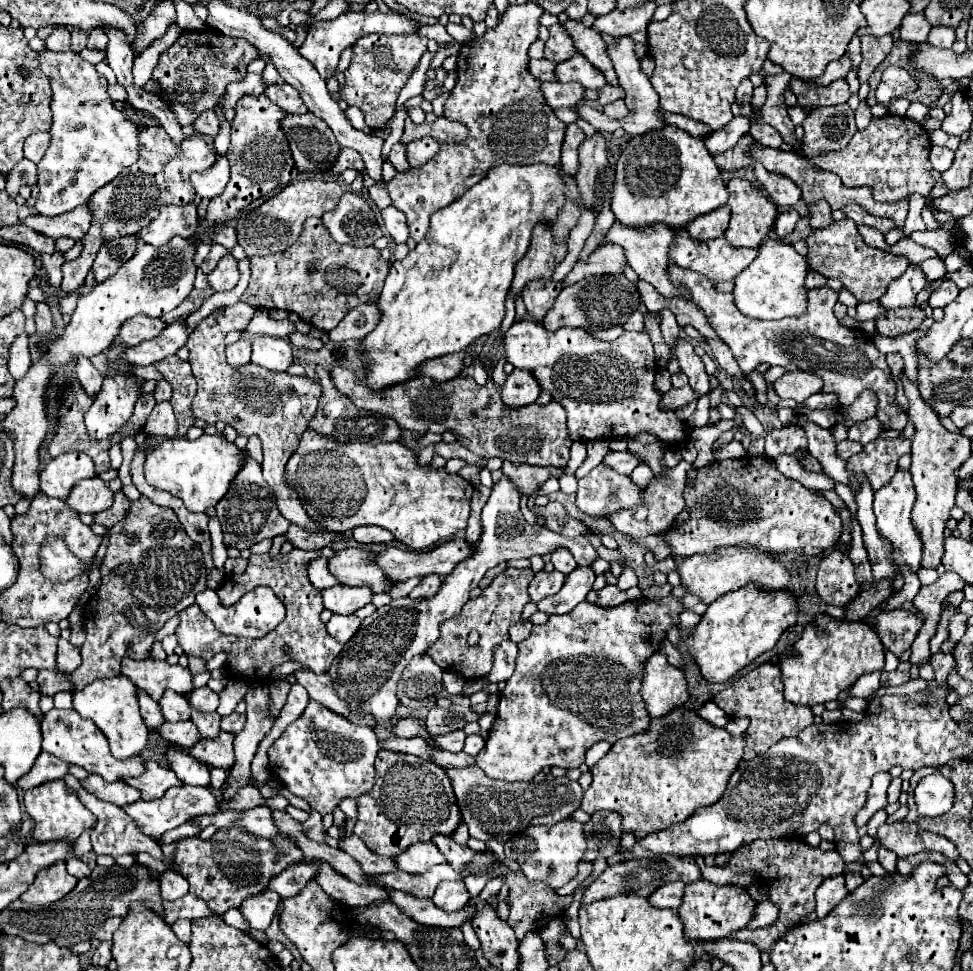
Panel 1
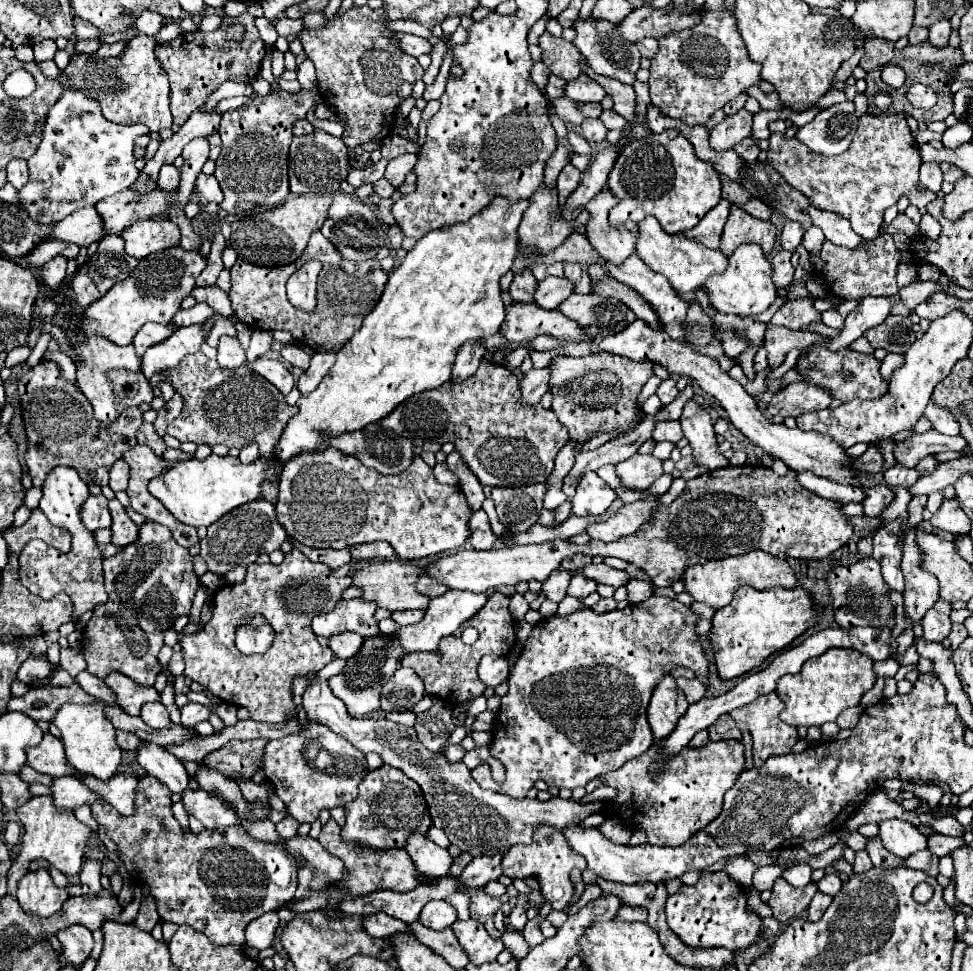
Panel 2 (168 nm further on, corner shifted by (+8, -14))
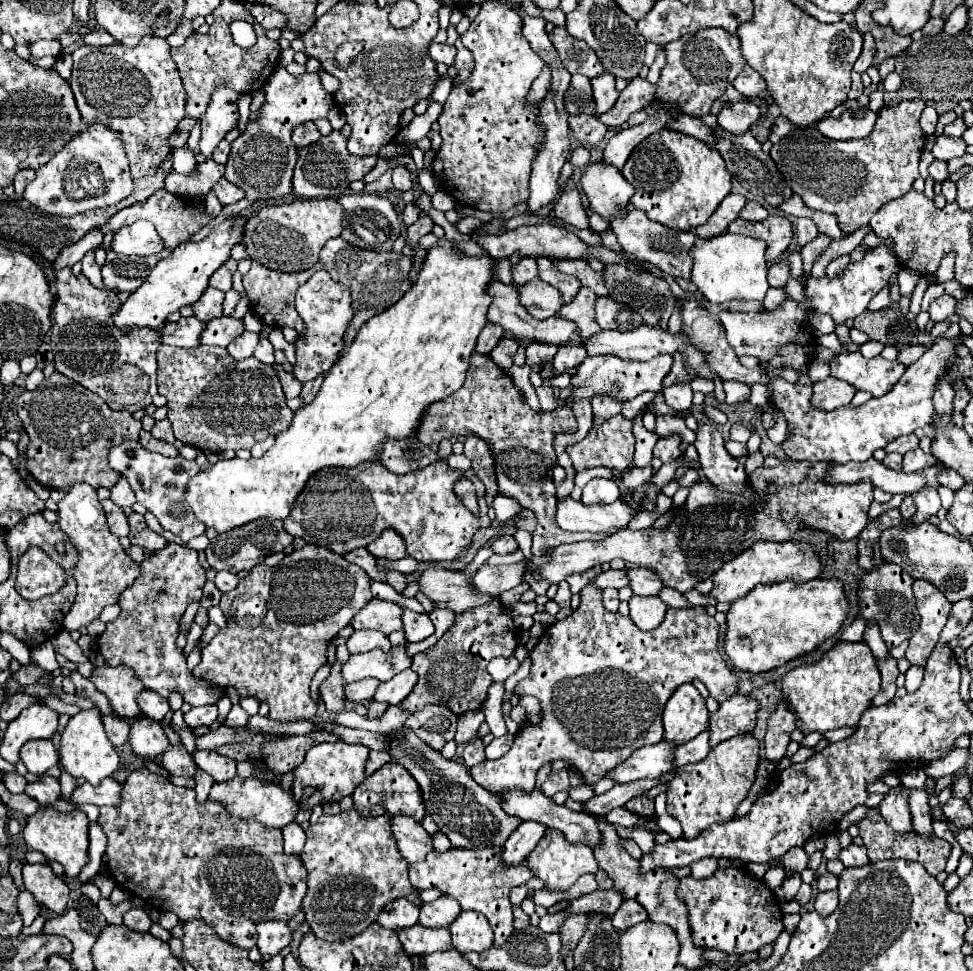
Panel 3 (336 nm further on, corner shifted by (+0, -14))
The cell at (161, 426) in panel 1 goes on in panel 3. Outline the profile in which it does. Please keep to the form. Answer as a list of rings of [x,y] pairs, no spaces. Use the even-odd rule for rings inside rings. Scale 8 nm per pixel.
[[[146,430],[140,432],[140,444],[142,444],[146,450],[152,450],[152,452],[158,452],[158,454],[164,454],[164,456],[178,456],[178,450],[176,450],[172,444],[154,438],[154,436],[152,436],[150,432],[146,432]]]

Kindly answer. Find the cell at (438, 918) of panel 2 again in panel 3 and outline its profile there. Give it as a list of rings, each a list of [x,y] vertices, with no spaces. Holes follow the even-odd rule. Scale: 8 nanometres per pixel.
[[[440,896],[438,900],[424,904],[420,908],[420,924],[424,924],[426,928],[448,928],[458,914],[462,912],[460,904],[454,898],[448,896]]]

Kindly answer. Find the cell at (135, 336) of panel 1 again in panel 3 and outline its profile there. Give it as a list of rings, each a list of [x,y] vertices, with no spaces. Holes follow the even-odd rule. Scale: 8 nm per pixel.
[[[196,316],[180,318],[178,322],[168,322],[160,330],[160,344],[178,346],[178,348],[194,348],[198,346],[198,336],[202,328],[204,328],[204,322],[200,322]]]

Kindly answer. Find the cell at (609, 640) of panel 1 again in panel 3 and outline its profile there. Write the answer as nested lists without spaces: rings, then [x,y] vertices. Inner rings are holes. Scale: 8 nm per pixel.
[[[586,586],[580,592],[580,606],[562,622],[554,622],[540,636],[536,648],[530,652],[532,668],[530,674],[516,684],[518,696],[534,696],[542,706],[542,720],[538,724],[526,724],[518,730],[512,748],[498,760],[480,762],[470,768],[472,778],[494,794],[506,794],[514,788],[532,792],[536,784],[536,774],[542,766],[564,760],[570,768],[578,770],[588,786],[606,778],[620,762],[624,762],[640,746],[656,744],[662,740],[662,710],[672,692],[694,678],[702,680],[710,690],[712,698],[726,702],[736,692],[738,678],[732,676],[724,658],[718,652],[718,624],[706,612],[706,608],[670,608],[666,610],[664,622],[650,630],[642,632],[636,628],[632,618],[612,614],[604,610],[600,590]]]

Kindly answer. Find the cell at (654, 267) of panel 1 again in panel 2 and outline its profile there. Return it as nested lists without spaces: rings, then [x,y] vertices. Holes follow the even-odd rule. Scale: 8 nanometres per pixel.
[[[610,188],[600,190],[596,198],[588,200],[588,204],[584,206],[584,210],[590,212],[586,238],[606,262],[622,264],[634,252],[638,232],[628,230],[628,226],[612,226],[608,220],[608,212],[612,206],[616,206],[616,196]]]

